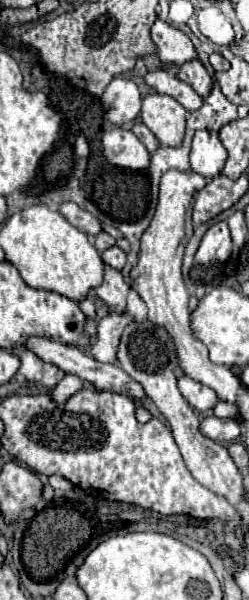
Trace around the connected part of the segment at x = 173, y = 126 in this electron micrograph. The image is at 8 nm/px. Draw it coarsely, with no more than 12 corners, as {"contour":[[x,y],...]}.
{"contour":[[164,94],[142,100],[140,118],[162,146],[182,146],[186,108]]}

